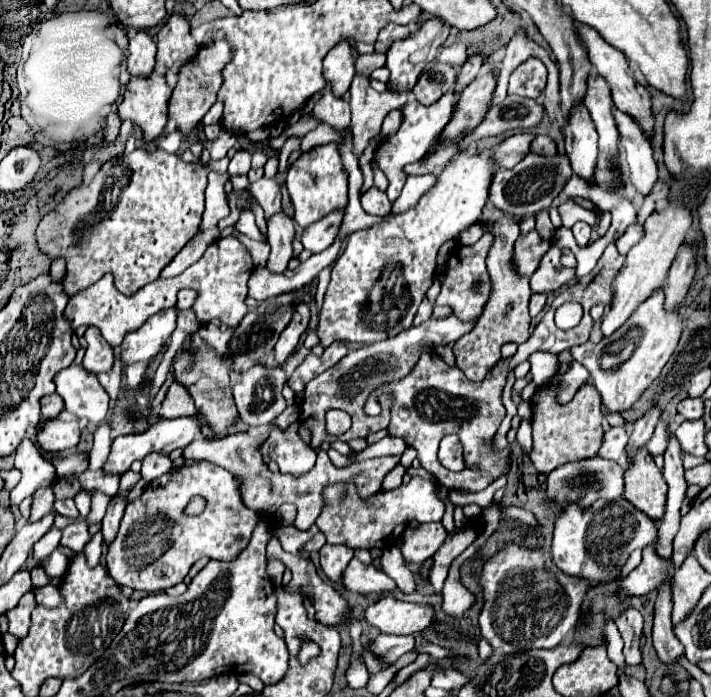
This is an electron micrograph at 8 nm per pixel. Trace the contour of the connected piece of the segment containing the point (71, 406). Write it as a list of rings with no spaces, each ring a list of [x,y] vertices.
[[[69,366],[65,370],[61,370],[55,376],[55,384],[57,384],[57,394],[65,400],[65,408],[69,412],[73,412],[79,418],[87,418],[91,424],[101,424],[107,418],[109,412],[109,394],[105,392],[105,388],[99,384],[97,376],[87,372],[83,366]]]

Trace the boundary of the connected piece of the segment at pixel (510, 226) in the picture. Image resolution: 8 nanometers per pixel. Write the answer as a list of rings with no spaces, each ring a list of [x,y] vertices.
[[[487,204],[477,222],[483,226],[485,232],[493,234],[493,244],[491,244],[489,254],[487,254],[487,272],[491,276],[491,296],[489,296],[489,302],[485,304],[485,310],[483,310],[481,318],[477,320],[477,324],[473,328],[473,332],[461,336],[453,344],[455,364],[473,382],[481,382],[485,378],[485,374],[493,368],[493,364],[497,364],[497,360],[501,358],[501,346],[503,344],[525,342],[529,338],[529,324],[531,324],[531,316],[529,316],[529,298],[531,298],[529,278],[527,276],[517,276],[517,272],[513,272],[513,260],[511,260],[513,242],[519,236],[517,218],[515,216],[505,216],[505,212]]]

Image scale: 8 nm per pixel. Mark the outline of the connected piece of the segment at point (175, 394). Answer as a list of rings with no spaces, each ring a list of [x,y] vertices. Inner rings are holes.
[[[171,384],[169,392],[161,404],[159,416],[173,420],[173,418],[181,418],[181,416],[197,416],[197,408],[189,396],[189,392],[185,392],[185,388],[181,388],[181,384]]]

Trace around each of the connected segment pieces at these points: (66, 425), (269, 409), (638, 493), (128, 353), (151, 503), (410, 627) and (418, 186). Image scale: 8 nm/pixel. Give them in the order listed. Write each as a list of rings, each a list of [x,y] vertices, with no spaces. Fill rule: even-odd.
[[[59,418],[47,420],[37,430],[37,442],[45,452],[63,452],[79,444],[77,422],[63,422]]]
[[[253,364],[241,370],[241,382],[233,386],[233,398],[235,398],[235,406],[237,406],[241,422],[245,422],[247,426],[269,426],[287,406],[281,394],[285,380],[287,380],[287,374],[281,366],[267,368],[263,364]]]
[[[641,448],[641,452],[637,452],[637,460],[633,460],[625,472],[623,496],[645,516],[659,522],[665,512],[665,492],[667,484],[661,476],[661,470],[655,466],[653,456]]]
[[[165,308],[151,316],[137,332],[125,336],[121,348],[121,362],[125,366],[133,362],[151,362],[153,356],[165,346],[175,330],[179,308]]]
[[[205,460],[193,466],[173,468],[167,474],[153,480],[137,500],[127,504],[125,516],[121,520],[121,528],[107,550],[107,568],[113,580],[117,580],[117,584],[121,586],[129,586],[133,590],[143,590],[143,592],[161,592],[169,586],[183,582],[191,566],[201,556],[209,556],[215,560],[227,560],[227,562],[235,560],[247,548],[251,534],[259,522],[265,522],[265,516],[249,510],[243,504],[237,476],[233,476],[229,470],[215,466],[211,462],[205,462]],[[193,496],[201,496],[205,500],[205,510],[199,516],[185,516],[185,506],[189,504]],[[143,522],[173,522],[173,524],[147,526]]]
[[[385,596],[367,608],[365,618],[383,634],[417,634],[433,626],[435,610],[431,606]]]
[[[407,176],[407,182],[403,186],[401,196],[397,198],[397,202],[393,202],[393,212],[405,212],[409,208],[413,208],[413,204],[417,204],[417,200],[433,186],[433,180],[437,180],[437,176]]]

